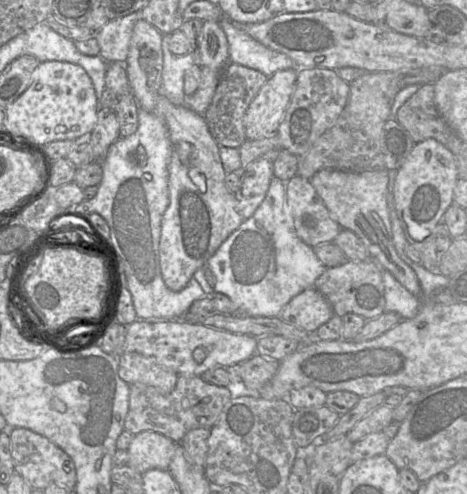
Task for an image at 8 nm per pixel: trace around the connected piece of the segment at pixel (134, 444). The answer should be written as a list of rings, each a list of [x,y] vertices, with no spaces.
[[[142,431],[133,436],[127,449],[127,465],[143,474],[150,469],[168,469],[176,442],[154,431]]]

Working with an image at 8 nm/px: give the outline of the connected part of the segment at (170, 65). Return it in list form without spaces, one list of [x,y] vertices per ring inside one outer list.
[[[170,34],[162,37],[163,70],[159,93],[174,105],[184,105],[184,74],[197,64],[196,49],[185,55],[175,55],[169,49]]]

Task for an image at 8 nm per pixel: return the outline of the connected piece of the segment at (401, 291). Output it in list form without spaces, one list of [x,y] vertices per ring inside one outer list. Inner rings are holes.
[[[382,269],[382,281],[384,310],[397,313],[401,319],[413,318],[421,307],[422,299],[409,292],[388,270]]]

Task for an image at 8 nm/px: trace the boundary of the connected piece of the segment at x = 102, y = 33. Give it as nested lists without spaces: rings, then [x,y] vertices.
[[[141,11],[109,20],[96,32],[100,47],[99,56],[106,62],[125,63],[135,23],[141,19]]]

